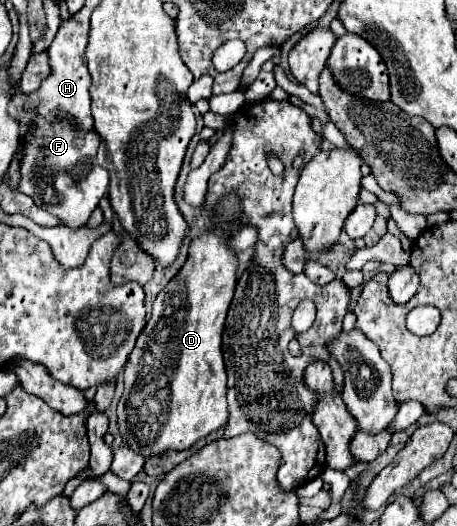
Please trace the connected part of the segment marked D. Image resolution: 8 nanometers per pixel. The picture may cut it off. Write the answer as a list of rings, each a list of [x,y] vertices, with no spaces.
[[[213,230],[207,236],[201,236],[201,238],[197,238],[197,240],[191,242],[187,262],[183,264],[183,268],[179,270],[179,274],[165,286],[165,290],[161,290],[159,296],[155,298],[151,320],[147,322],[147,326],[139,334],[137,344],[135,344],[131,356],[129,356],[127,364],[125,364],[125,372],[123,372],[123,394],[121,394],[119,404],[117,404],[117,424],[119,424],[121,438],[137,454],[143,454],[145,458],[149,458],[149,456],[155,456],[155,454],[163,454],[163,450],[189,450],[197,440],[205,438],[207,434],[211,434],[213,430],[221,428],[227,422],[227,400],[225,400],[227,376],[225,376],[225,364],[223,364],[223,354],[221,354],[221,334],[223,334],[225,316],[227,316],[227,310],[229,310],[229,304],[231,304],[233,292],[235,292],[235,282],[237,282],[235,272],[237,272],[237,256],[227,246],[227,234],[217,234]]]

